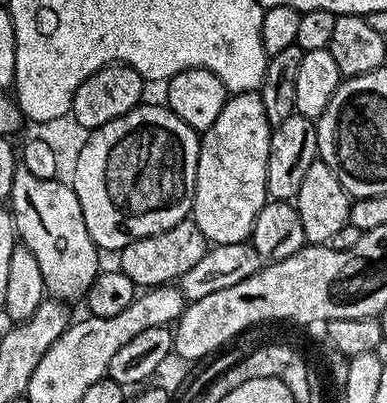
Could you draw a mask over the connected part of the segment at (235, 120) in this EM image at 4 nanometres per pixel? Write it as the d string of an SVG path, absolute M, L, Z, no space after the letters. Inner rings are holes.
M239 92L227 99L220 118L201 133L198 145L198 169L194 187L194 207L192 218L200 226L200 234L211 245L245 244L250 239L250 231L256 222L256 214L268 202L266 194L266 171L270 153L270 133L272 125L264 114L264 102L258 92Z

